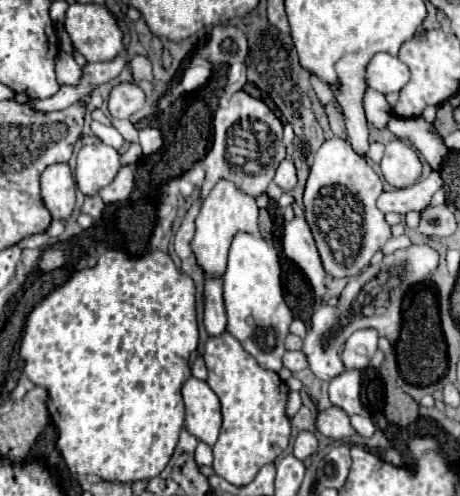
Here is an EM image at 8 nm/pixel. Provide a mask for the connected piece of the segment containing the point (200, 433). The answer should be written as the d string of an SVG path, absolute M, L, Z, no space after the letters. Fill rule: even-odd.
M189 377L183 385L185 429L207 445L215 445L221 429L219 399L205 381Z

